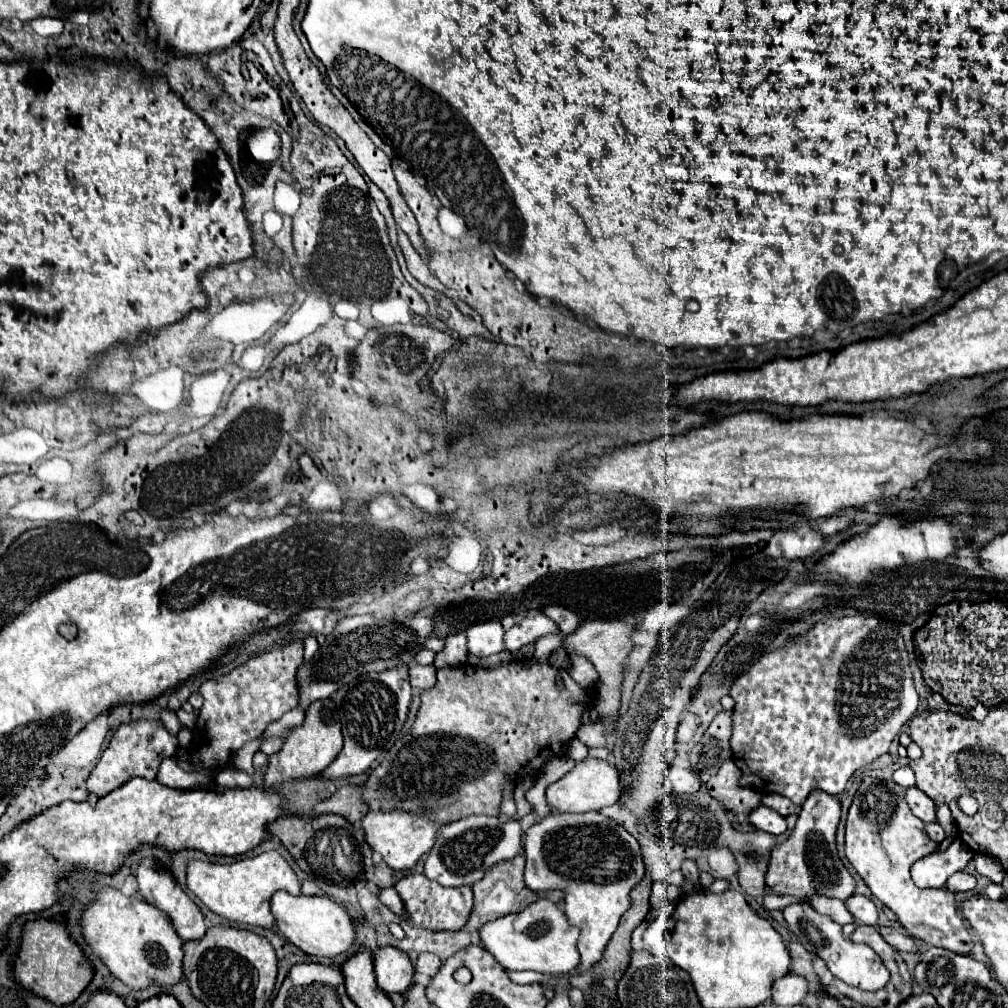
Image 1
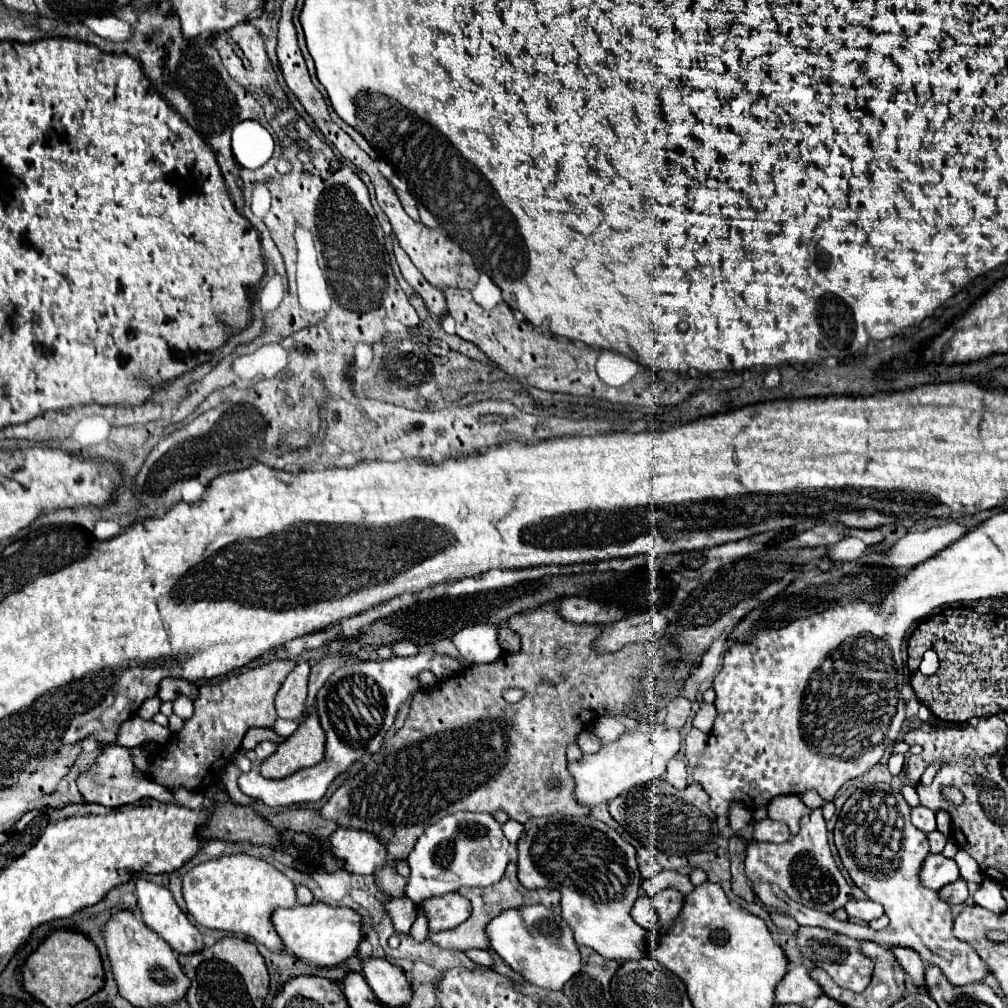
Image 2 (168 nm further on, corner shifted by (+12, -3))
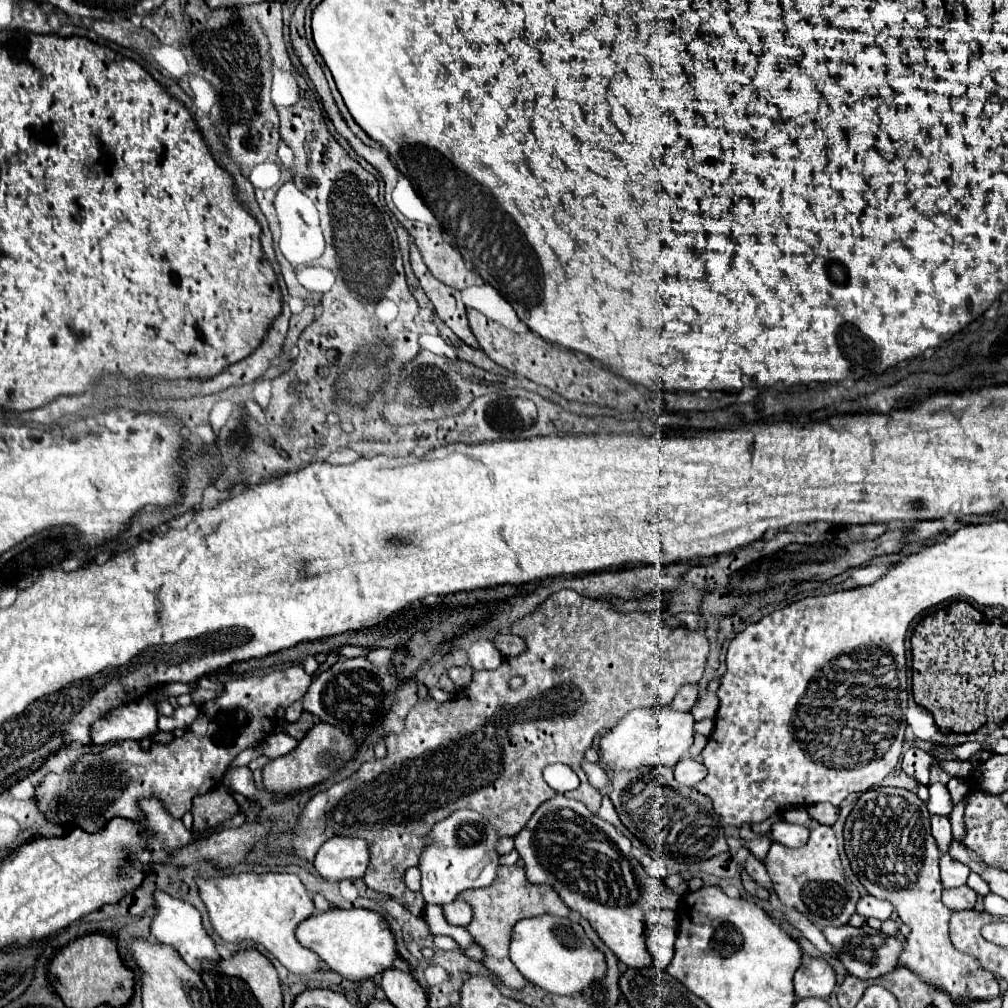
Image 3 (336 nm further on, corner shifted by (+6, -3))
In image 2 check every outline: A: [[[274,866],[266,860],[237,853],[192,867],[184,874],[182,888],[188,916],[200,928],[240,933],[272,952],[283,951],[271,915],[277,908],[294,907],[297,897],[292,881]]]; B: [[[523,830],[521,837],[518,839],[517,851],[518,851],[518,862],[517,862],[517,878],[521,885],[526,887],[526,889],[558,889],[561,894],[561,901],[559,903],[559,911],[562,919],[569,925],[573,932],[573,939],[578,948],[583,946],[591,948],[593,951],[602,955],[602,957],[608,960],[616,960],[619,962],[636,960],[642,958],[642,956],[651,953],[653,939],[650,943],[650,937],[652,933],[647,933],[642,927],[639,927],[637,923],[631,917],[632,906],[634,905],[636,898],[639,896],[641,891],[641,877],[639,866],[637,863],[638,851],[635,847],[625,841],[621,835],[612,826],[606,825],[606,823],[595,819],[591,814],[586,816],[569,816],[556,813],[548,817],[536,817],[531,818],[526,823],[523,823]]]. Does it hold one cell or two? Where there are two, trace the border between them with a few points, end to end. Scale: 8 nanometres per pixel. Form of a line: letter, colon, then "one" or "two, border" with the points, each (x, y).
A: one
B: one

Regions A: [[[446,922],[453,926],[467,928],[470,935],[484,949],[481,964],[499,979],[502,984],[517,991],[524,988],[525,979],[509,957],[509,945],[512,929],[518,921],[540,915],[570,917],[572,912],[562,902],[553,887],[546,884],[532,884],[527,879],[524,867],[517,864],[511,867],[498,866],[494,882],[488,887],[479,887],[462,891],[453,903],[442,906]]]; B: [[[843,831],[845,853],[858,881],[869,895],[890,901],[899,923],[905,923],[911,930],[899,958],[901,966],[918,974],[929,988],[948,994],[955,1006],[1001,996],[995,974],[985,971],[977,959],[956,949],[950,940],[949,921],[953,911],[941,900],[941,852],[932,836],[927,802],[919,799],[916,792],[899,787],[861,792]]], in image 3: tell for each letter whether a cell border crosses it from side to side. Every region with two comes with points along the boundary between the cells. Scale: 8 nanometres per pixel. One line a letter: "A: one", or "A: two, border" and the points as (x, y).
A: two, border (457, 897), (459, 900), (464, 901), (471, 909), (471, 919), (467, 927)
B: one

